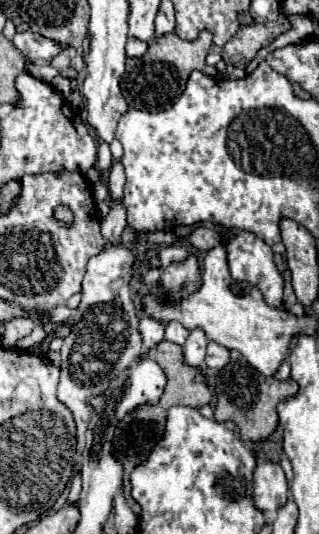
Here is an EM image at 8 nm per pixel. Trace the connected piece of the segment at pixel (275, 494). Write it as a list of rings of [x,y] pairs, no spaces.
[[[258,464],[254,470],[254,500],[262,512],[276,512],[288,502],[288,482],[280,464]]]

